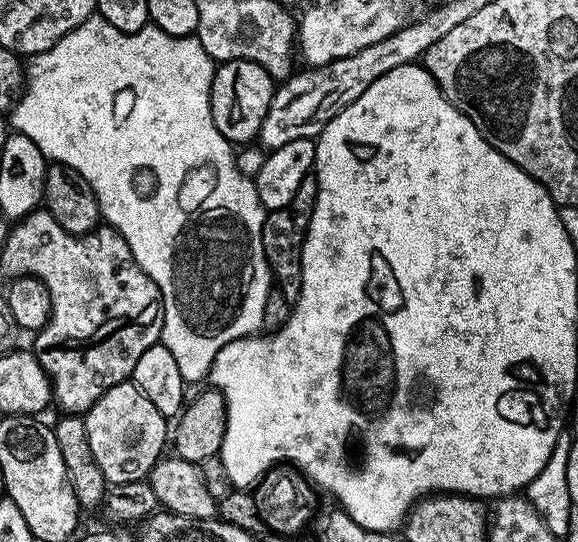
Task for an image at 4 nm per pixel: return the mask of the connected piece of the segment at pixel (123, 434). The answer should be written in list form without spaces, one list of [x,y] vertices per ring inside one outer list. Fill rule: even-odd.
[[[131,380],[114,384],[114,388],[102,392],[83,419],[86,440],[90,440],[90,452],[102,470],[105,483],[114,486],[145,481],[154,464],[165,453],[170,440],[169,419],[164,418],[162,412],[146,400],[146,396],[142,396]]]

